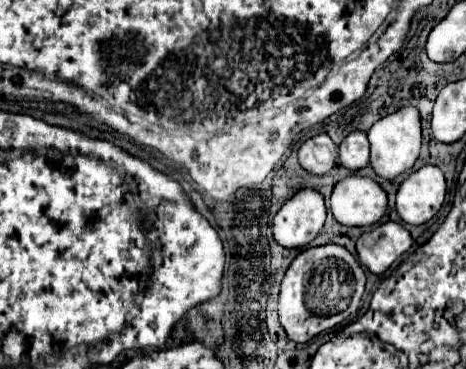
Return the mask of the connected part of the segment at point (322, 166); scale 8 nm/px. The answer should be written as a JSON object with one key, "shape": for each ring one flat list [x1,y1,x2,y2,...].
{"shape":[[319,133,307,139,299,149,299,163,305,171,313,175,325,175,335,165,337,145,327,133]]}

